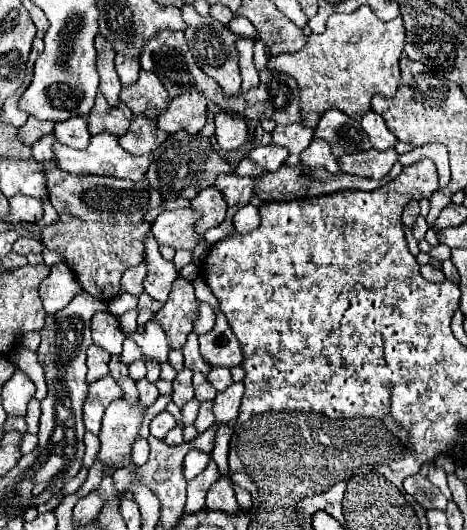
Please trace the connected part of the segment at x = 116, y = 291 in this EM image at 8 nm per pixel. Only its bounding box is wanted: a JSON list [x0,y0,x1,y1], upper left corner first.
[42,167,162,303]

